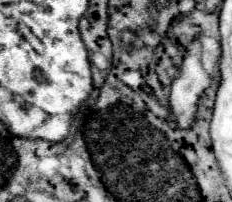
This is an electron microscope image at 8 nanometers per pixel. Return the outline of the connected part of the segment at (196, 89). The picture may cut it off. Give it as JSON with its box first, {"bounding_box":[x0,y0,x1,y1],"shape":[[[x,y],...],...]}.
{"bounding_box":[169,40,211,128],"shape":[[[199,40],[191,42],[187,56],[181,64],[181,72],[171,86],[169,104],[181,128],[187,128],[193,124],[195,112],[197,112],[197,100],[203,94],[203,90],[211,84],[211,76],[203,70],[199,62],[199,48],[201,48]]]}

